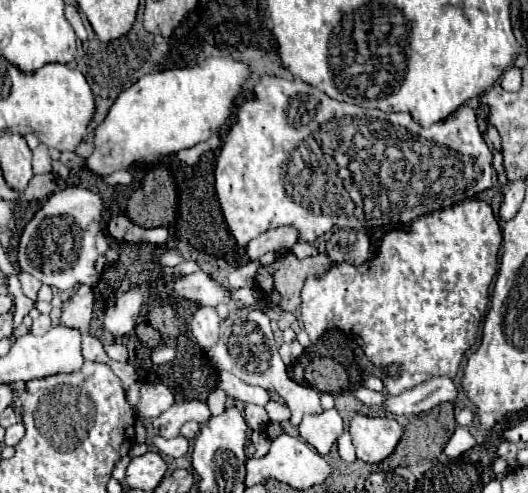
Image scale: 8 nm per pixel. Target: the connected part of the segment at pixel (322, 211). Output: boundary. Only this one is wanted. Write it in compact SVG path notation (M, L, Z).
M261 75L261 79L255 83L253 89L253 99L243 99L239 103L237 109L237 121L235 125L229 129L225 143L217 155L215 161L215 189L217 189L217 199L221 203L221 211L227 217L227 225L231 235L235 237L239 247L245 247L253 237L269 231L269 229L277 229L277 227L293 227L299 233L299 239L305 243L315 241L317 237L321 237L323 233L331 231L333 227L339 229L373 229L373 227L381 227L381 225L399 225L399 223L411 223L413 219L451 207L455 203L461 203L465 199L475 197L477 193L489 189L493 185L493 167L491 167L491 151L487 147L487 143L483 141L483 135L479 133L477 127L477 117L473 113L471 107L463 105L459 107L451 117L431 125L431 127L421 127L417 125L409 113L383 113L379 109L363 109L357 105L349 105L349 103L341 103L335 101L331 97L327 97L325 93L317 91L315 87L311 87L309 83L301 81L301 79L281 79L281 77L271 77L271 75Z

